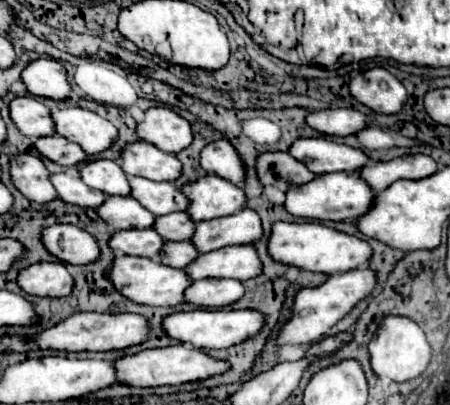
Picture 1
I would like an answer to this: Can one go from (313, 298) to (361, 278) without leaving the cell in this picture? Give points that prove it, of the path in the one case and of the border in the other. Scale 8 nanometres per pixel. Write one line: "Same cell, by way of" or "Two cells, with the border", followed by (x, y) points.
Same cell, by way of (337, 293)

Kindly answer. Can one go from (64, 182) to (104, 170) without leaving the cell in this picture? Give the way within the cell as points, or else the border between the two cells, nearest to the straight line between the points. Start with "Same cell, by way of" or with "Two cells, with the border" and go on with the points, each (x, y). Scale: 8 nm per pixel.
Two cells, with the border (79, 170), (79, 174), (81, 175), (82, 181), (84, 181), (84, 183), (86, 183), (88, 187), (104, 191), (104, 193), (108, 193), (109, 196)

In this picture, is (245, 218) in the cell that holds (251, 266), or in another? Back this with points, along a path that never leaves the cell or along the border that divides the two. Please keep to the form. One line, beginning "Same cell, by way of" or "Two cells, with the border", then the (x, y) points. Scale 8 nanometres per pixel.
Two cells, with the border (201, 253), (209, 253), (210, 251), (215, 251), (216, 249), (221, 249), (222, 247), (232, 245), (254, 244)

